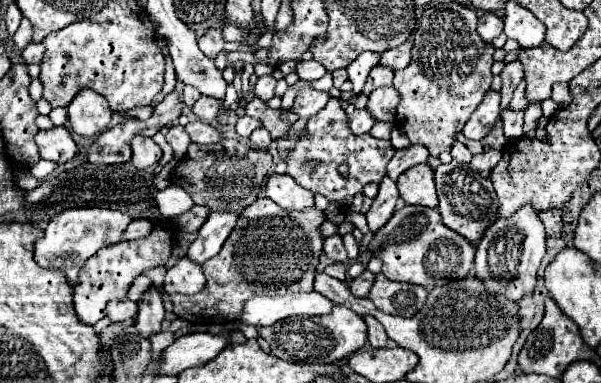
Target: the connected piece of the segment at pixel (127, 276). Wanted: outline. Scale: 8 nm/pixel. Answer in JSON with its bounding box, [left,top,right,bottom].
[74,221,174,325]

